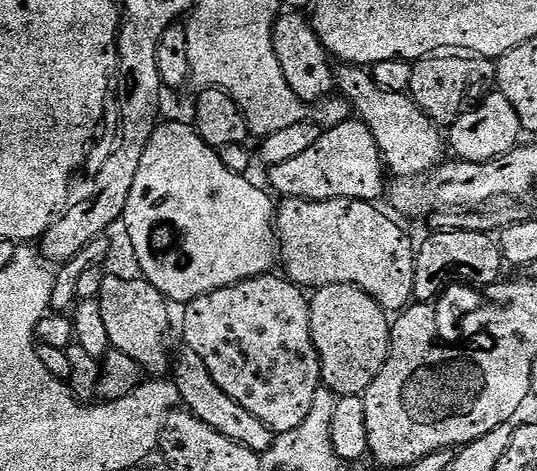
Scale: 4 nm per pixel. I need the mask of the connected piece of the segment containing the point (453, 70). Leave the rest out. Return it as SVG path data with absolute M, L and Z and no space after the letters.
M437 52L421 58L413 65L410 76L408 94L426 112L431 122L437 124L451 124L460 117L465 109L464 101L468 93L475 86L480 86L484 81L495 79L496 62L490 58L483 58L480 54L471 52Z

